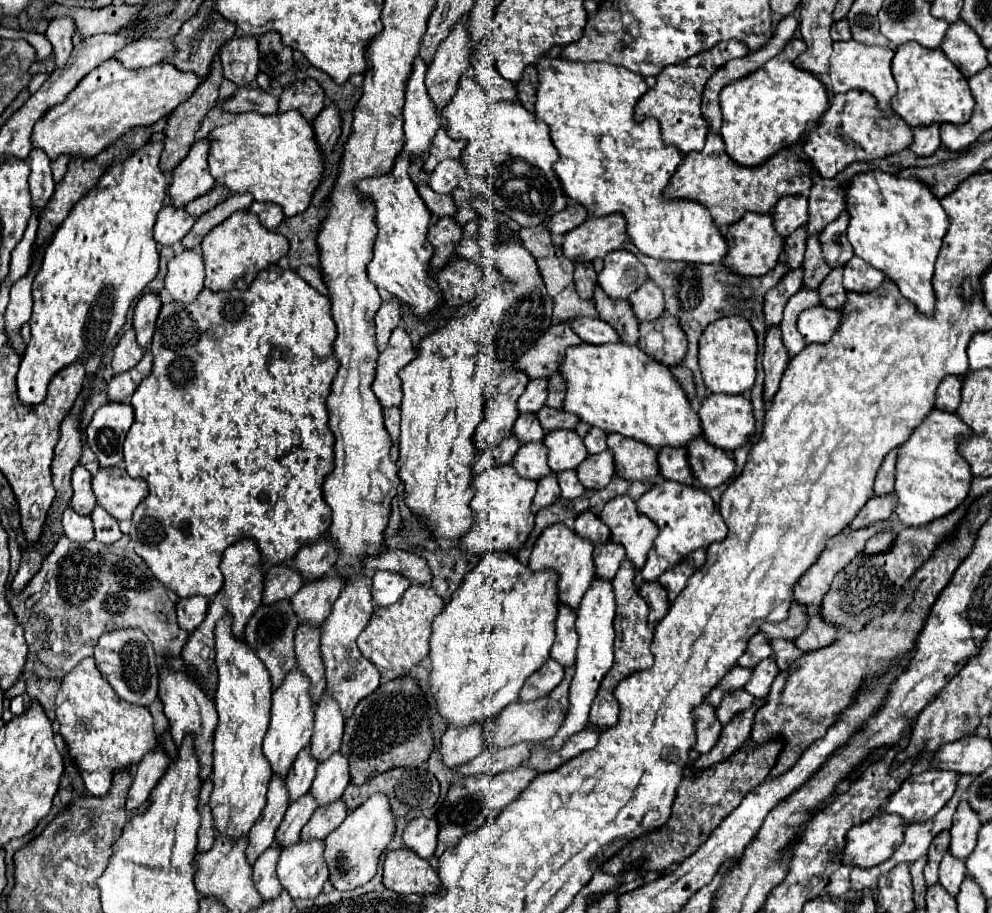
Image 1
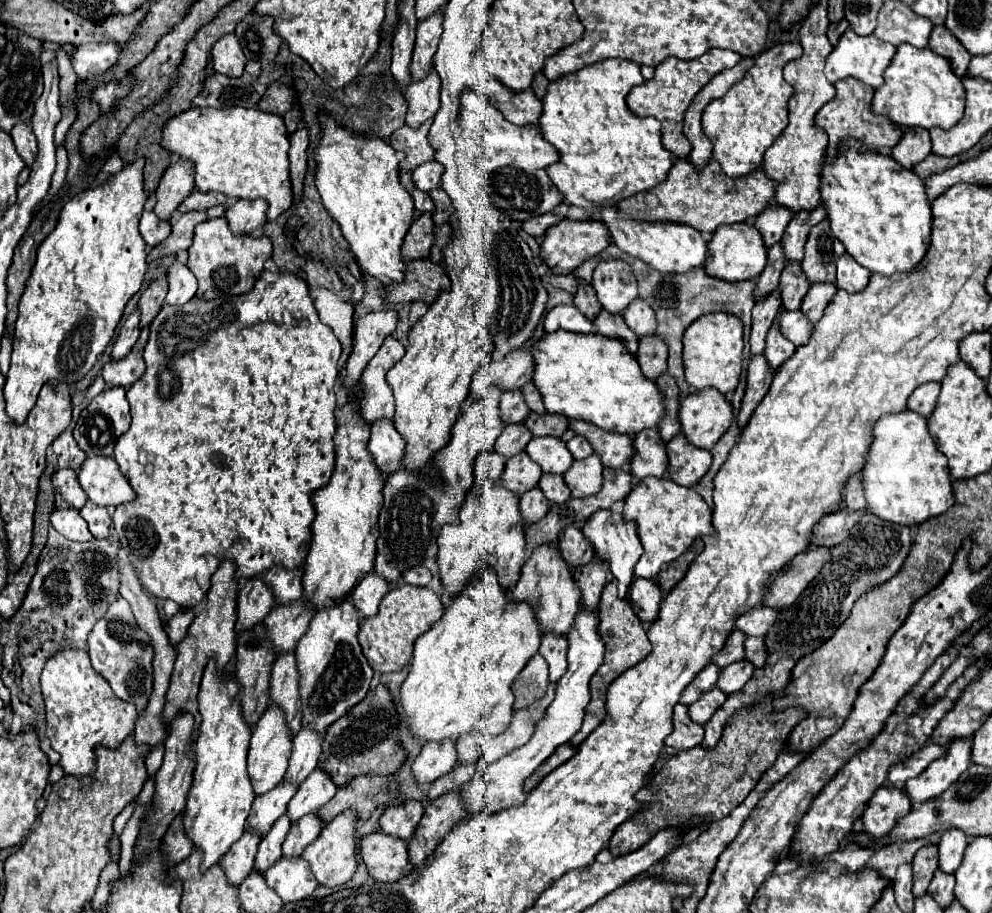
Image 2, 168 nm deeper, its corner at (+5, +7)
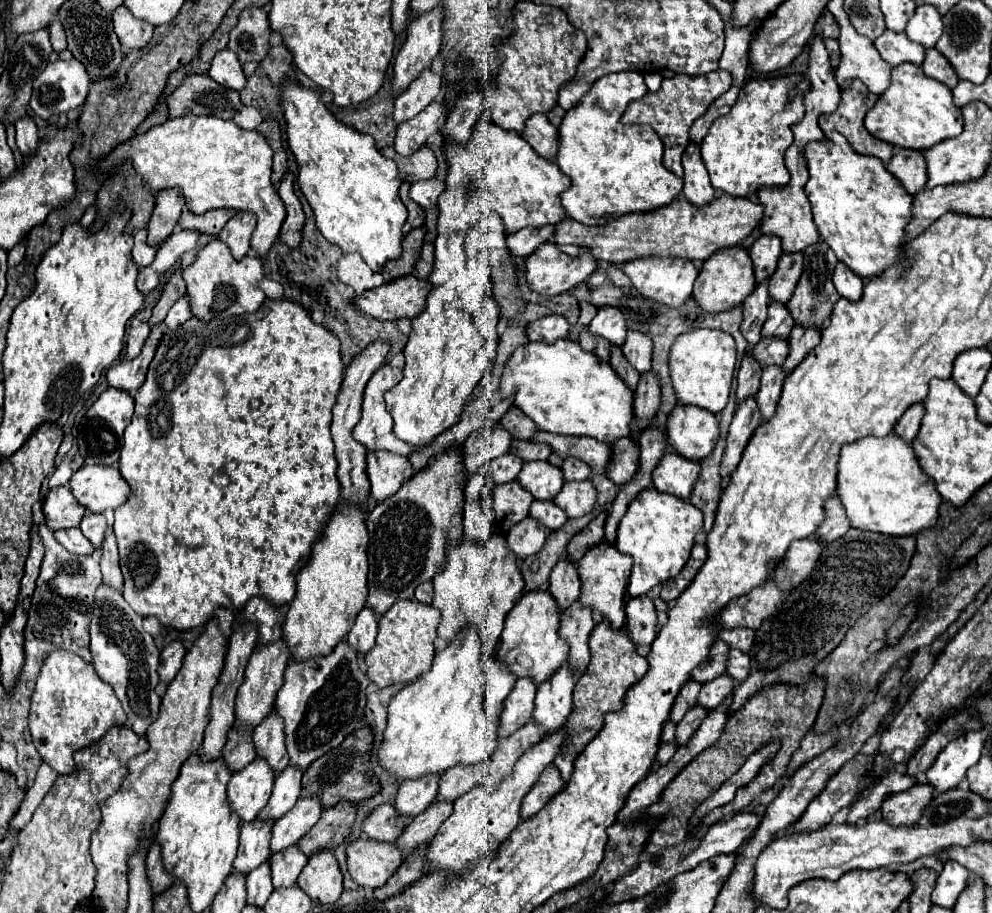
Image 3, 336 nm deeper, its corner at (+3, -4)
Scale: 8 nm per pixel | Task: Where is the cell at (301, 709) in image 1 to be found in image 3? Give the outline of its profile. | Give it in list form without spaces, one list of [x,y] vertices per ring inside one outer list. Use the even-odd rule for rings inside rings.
[[[257,757],[253,763],[231,777],[227,797],[231,809],[241,817],[241,823],[253,821],[259,811],[269,803],[275,777],[277,773],[263,757]]]

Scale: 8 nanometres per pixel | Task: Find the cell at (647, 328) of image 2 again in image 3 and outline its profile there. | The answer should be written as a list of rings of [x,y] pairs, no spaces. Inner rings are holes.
[[[633,329],[627,331],[623,353],[639,373],[645,373],[651,369],[651,351],[653,351],[653,343],[647,333],[633,331]]]

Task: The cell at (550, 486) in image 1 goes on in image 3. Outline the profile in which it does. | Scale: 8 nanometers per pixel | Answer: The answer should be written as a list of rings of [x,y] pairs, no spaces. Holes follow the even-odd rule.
[[[525,517],[507,531],[507,545],[519,559],[539,553],[547,537],[547,529],[533,517]]]

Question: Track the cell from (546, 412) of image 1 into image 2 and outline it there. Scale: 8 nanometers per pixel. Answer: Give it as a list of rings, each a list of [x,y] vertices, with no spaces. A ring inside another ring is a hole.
[[[529,414],[523,422],[533,436],[561,436],[567,430],[567,418],[565,416],[555,416],[555,414]]]

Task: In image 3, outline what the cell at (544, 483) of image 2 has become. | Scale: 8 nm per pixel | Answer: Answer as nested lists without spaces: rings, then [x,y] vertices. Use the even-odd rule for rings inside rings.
[[[533,501],[529,515],[533,519],[541,521],[551,531],[553,529],[559,529],[567,521],[565,511],[561,511],[561,507],[555,507],[553,501]]]

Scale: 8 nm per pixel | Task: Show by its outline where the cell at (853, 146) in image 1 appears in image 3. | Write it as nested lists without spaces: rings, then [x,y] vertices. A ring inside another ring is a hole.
[[[855,81],[849,89],[841,91],[841,103],[837,111],[819,117],[819,127],[823,129],[825,137],[831,139],[833,131],[839,131],[857,153],[875,155],[883,163],[889,163],[893,147],[875,139],[871,133],[867,133],[863,125],[863,119],[867,111],[875,105],[875,101],[877,95],[873,95],[871,91],[867,91],[867,87]]]

